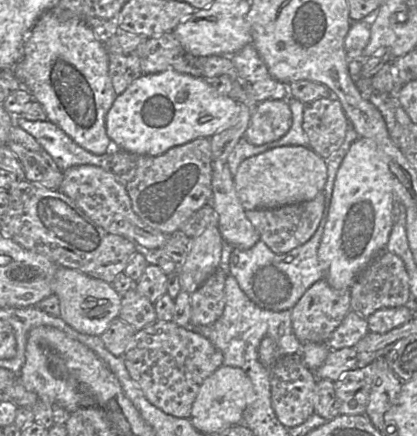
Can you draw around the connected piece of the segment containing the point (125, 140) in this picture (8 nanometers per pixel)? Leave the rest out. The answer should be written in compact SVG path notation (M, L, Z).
M166 70L141 75L122 94L117 95L105 118L106 133L117 148L137 155L159 156L172 147L197 138L210 139L218 131L233 126L240 112L240 104L229 95L219 95L203 77Z

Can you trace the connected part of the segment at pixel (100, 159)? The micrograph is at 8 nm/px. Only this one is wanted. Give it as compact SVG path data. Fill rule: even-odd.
M14 117L14 121L17 126L37 141L62 172L81 165L92 165L110 171L113 148L105 154L95 155L76 144L65 132L49 120L29 121L23 117Z

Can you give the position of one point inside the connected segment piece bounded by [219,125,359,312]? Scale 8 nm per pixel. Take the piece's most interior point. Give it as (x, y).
(276, 282)

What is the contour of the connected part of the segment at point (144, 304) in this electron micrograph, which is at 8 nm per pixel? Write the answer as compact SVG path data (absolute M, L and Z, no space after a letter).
M131 288L122 296L119 317L136 331L158 320L154 304L135 288Z

